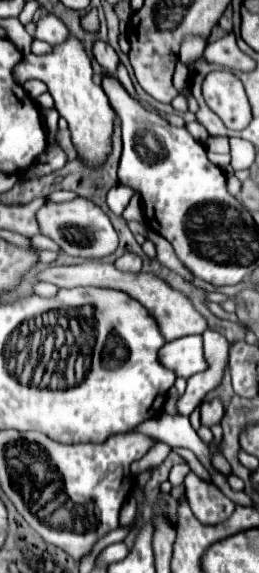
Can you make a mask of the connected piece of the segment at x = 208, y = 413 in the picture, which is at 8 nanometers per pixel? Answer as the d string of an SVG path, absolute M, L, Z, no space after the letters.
M212 400L212 402L206 402L204 406L200 406L200 422L202 426L214 426L222 420L224 416L224 406L220 400Z

